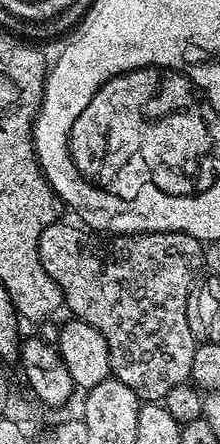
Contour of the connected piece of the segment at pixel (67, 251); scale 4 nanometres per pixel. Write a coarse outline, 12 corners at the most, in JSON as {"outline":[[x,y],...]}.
{"outline":[[66,220],[39,262],[143,402],[188,381],[199,239]]}

